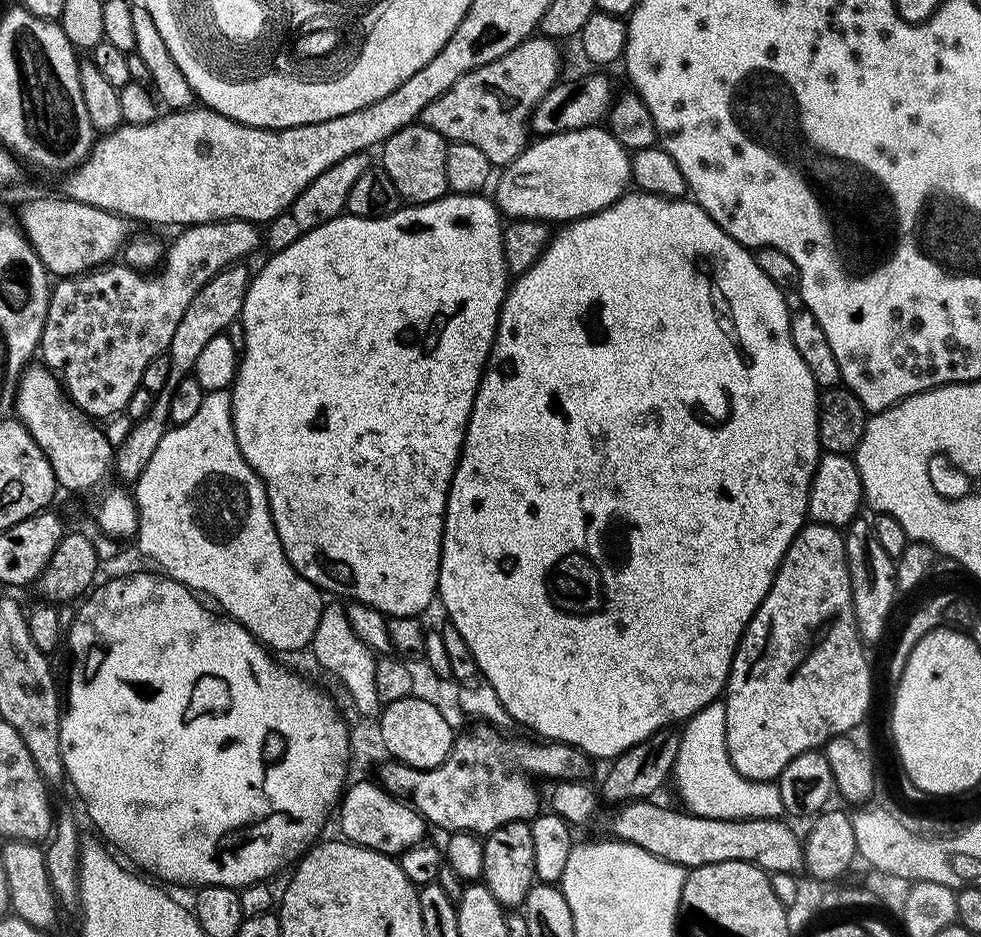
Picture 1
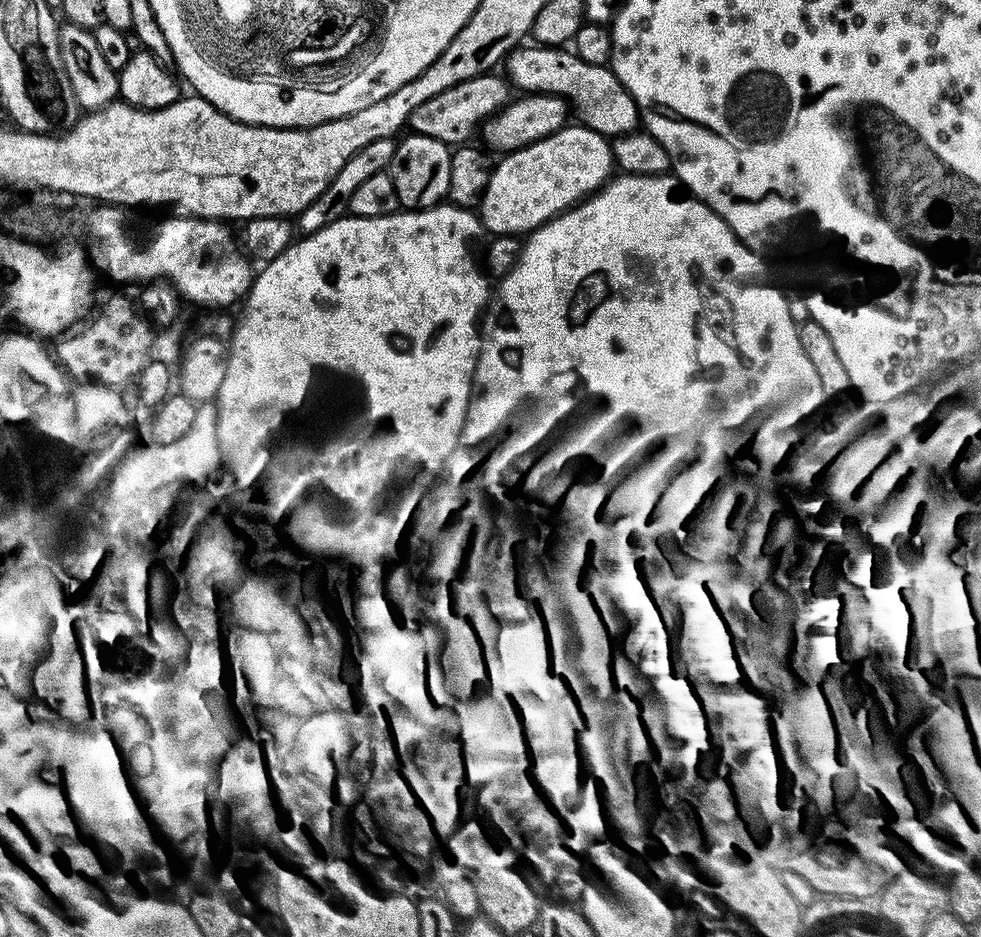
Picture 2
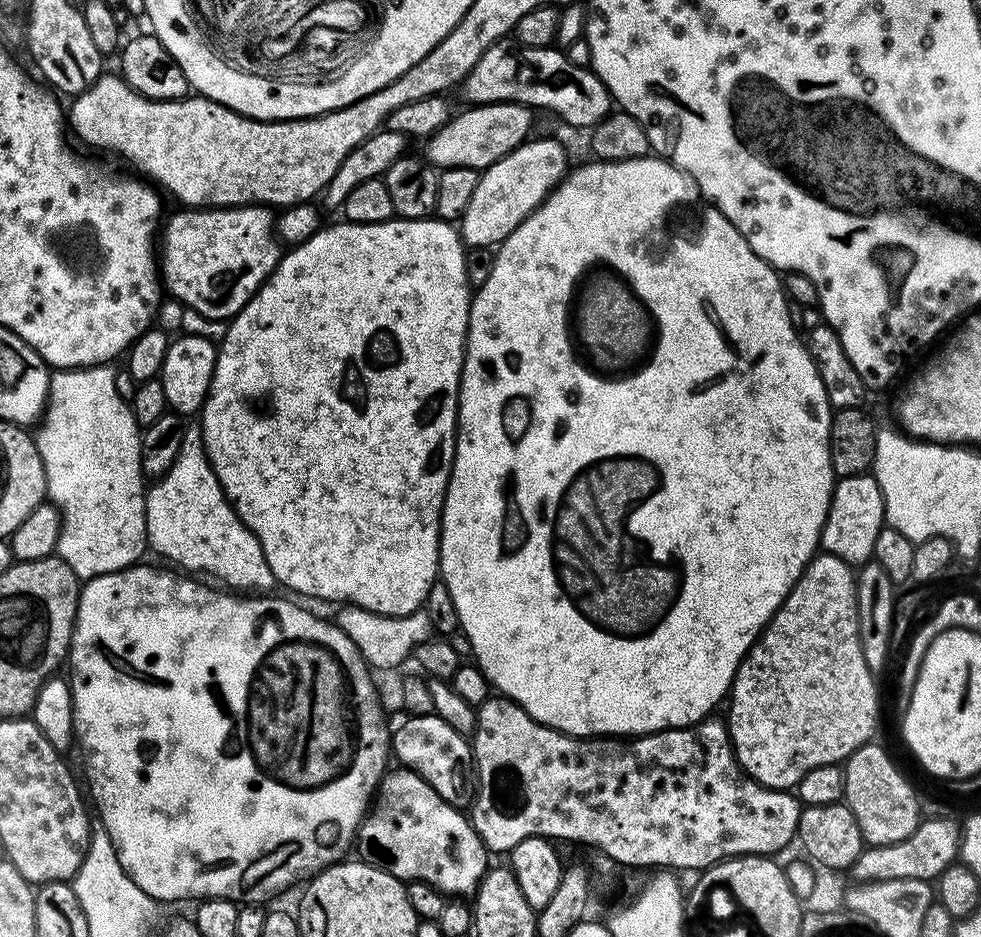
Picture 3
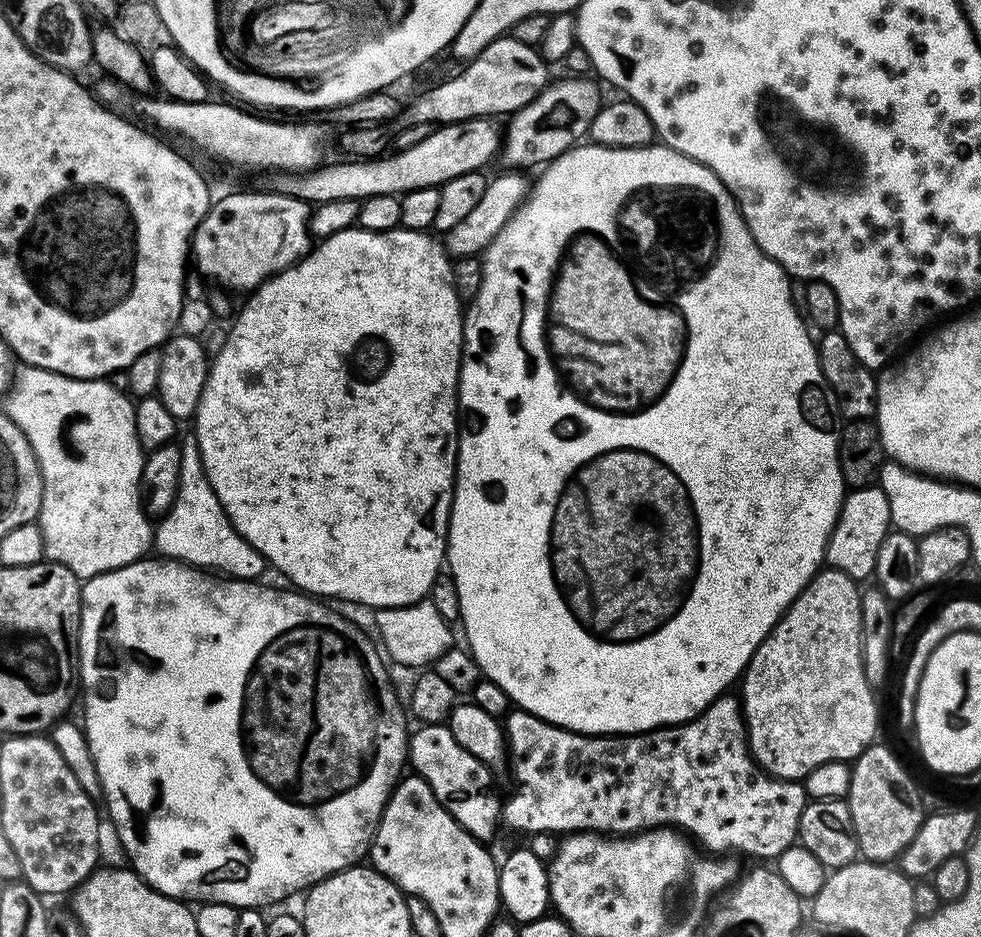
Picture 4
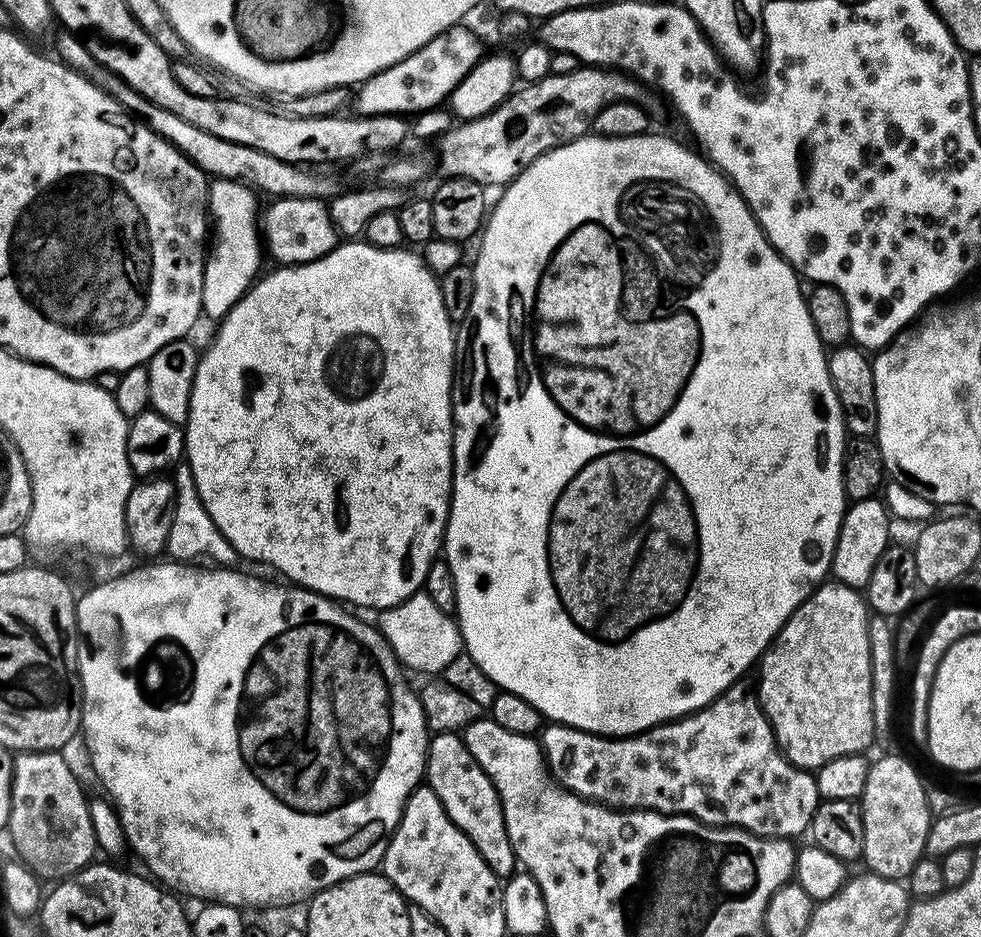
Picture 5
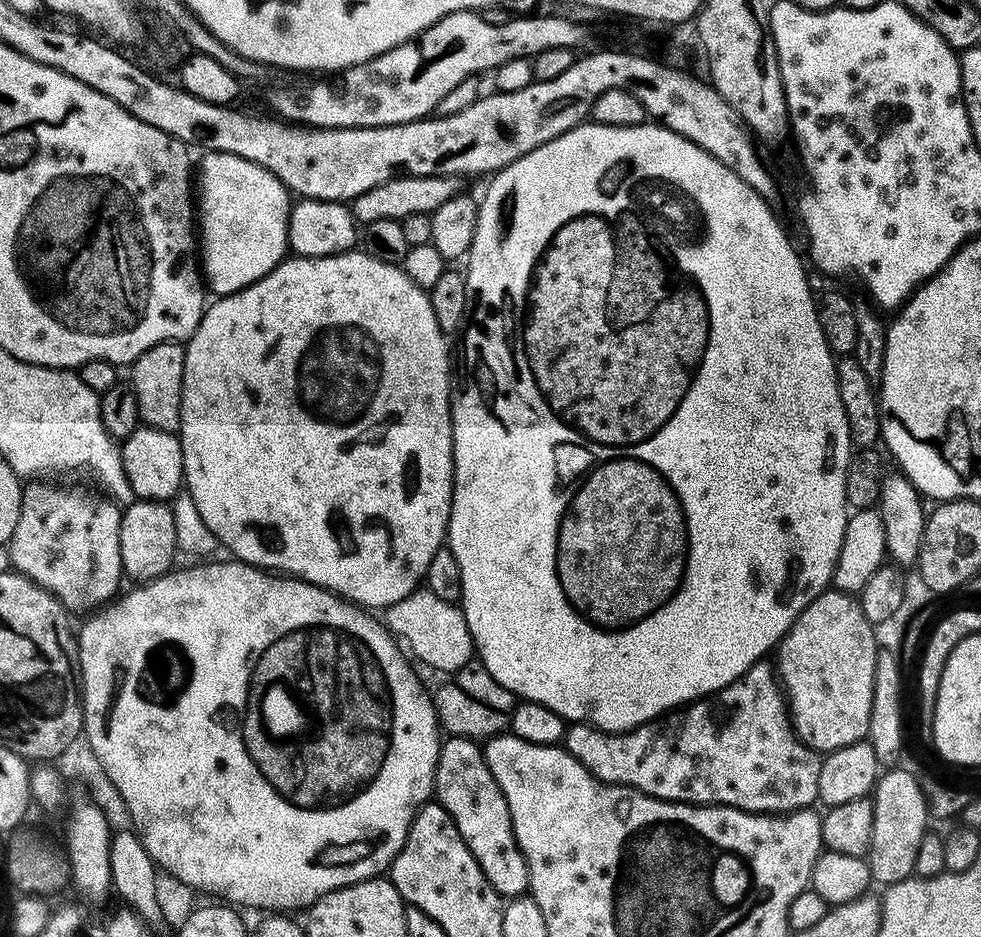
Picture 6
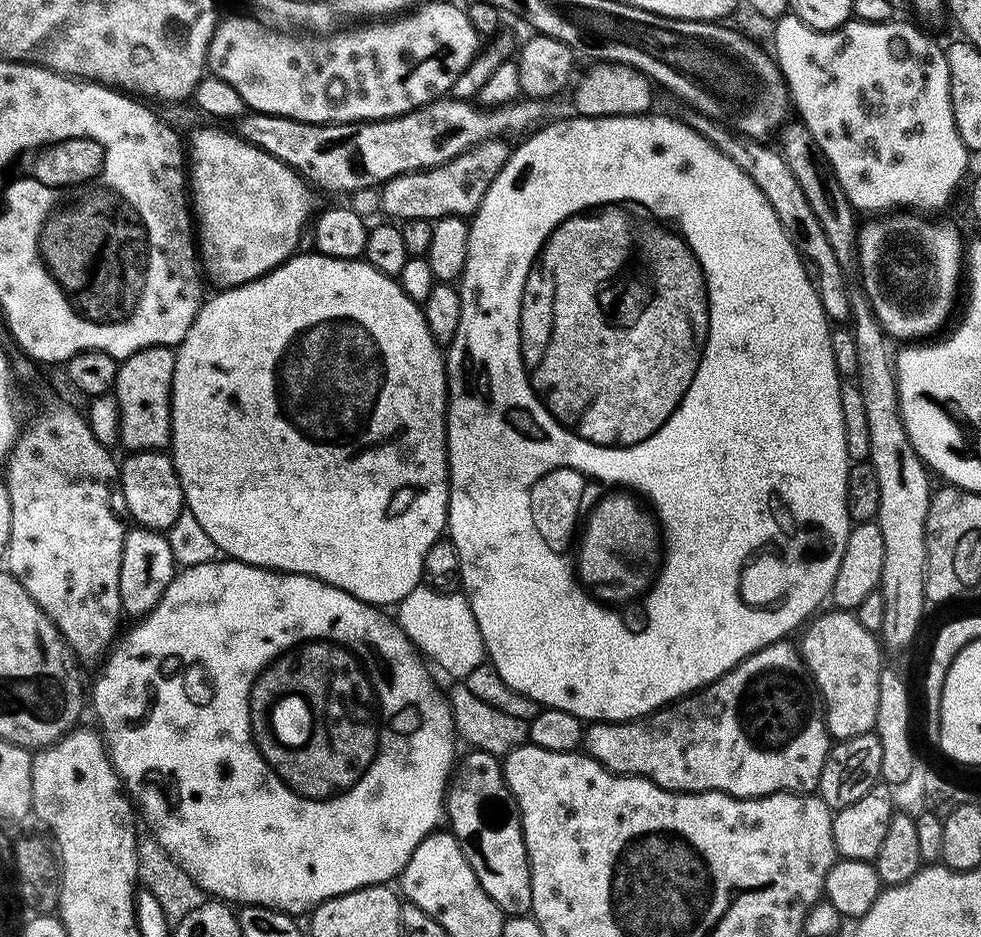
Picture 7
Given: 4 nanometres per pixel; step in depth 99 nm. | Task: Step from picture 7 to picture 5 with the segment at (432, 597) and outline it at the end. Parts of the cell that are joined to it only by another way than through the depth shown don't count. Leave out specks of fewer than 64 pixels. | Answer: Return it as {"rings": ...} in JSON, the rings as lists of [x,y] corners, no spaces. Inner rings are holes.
{"rings":[[[423,590],[401,604],[383,609],[379,616],[380,633],[405,669],[440,674],[446,666],[450,666],[450,662],[454,662],[454,658],[462,655],[459,623],[449,613],[438,610],[438,606],[434,606],[433,600]]]}

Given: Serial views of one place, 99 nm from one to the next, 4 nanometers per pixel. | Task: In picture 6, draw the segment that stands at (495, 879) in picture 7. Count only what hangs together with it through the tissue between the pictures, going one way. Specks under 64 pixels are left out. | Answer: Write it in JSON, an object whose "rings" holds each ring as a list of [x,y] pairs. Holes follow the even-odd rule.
{"rings":[[[448,736],[440,745],[436,763],[435,799],[454,818],[462,842],[470,846],[470,854],[482,866],[482,874],[502,898],[523,896],[529,891],[528,863],[514,838],[510,810],[506,798],[486,766],[484,749],[475,740]]]}

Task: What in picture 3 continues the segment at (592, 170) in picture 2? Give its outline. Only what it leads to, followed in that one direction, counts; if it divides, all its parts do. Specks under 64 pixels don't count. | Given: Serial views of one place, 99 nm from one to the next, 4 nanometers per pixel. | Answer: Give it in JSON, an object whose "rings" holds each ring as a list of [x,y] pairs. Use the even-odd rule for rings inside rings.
{"rings":[[[535,138],[483,169],[478,187],[470,197],[470,206],[466,206],[458,221],[458,231],[465,245],[468,248],[492,248],[503,244],[507,236],[548,199],[569,171],[568,152],[558,141]]]}

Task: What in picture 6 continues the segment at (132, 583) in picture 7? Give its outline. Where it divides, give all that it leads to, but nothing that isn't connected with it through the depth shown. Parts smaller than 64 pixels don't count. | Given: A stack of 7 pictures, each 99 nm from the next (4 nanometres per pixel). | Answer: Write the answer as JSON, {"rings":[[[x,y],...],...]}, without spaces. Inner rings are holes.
{"rings":[[[133,499],[120,514],[118,546],[122,550],[124,573],[128,578],[136,580],[134,582],[148,583],[171,571],[178,557],[171,503]]]}

